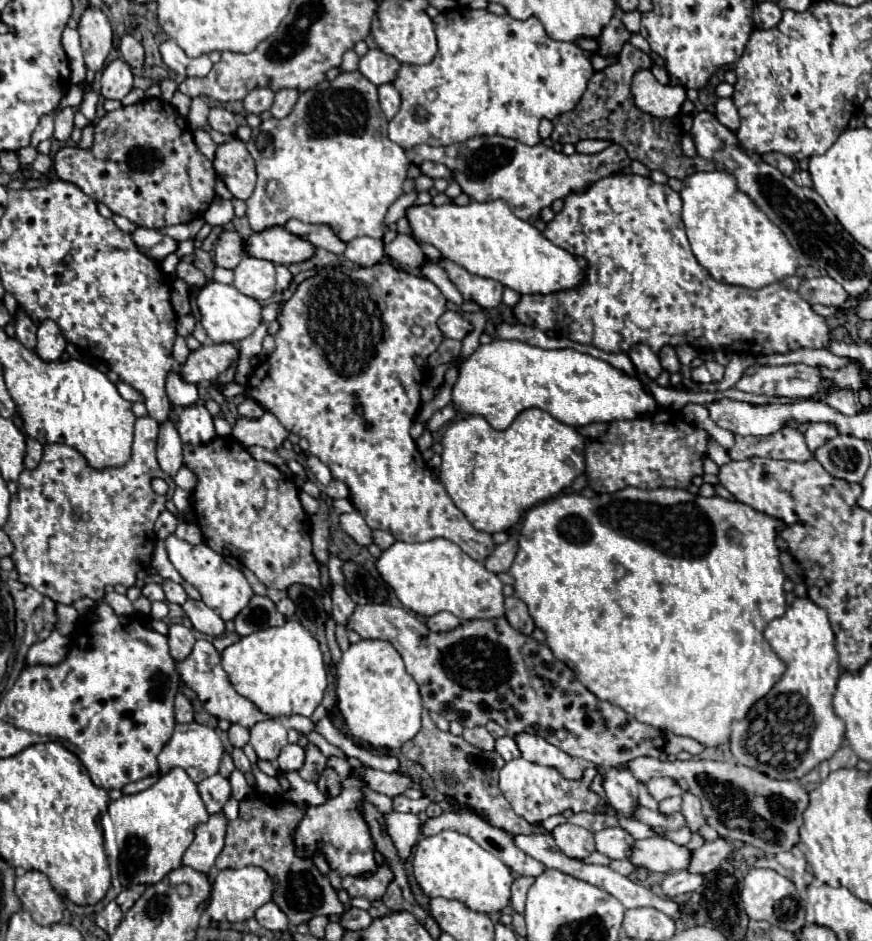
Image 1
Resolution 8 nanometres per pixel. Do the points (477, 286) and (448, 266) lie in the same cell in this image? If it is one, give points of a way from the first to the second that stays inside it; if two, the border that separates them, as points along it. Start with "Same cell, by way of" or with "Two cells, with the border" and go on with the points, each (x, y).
Same cell, by way of (474, 287), (464, 278)

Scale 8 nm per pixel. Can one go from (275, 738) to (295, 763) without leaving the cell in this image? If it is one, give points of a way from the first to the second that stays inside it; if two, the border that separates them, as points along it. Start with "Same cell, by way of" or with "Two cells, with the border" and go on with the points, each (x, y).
Two cells, with the border (276, 764), (276, 759), (278, 758), (278, 755), (280, 754), (282, 747), (285, 747), (288, 744)

